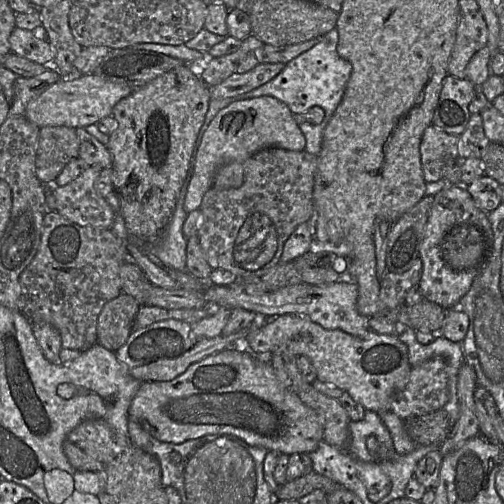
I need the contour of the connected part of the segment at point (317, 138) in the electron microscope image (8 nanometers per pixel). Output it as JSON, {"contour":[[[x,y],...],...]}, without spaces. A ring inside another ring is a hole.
{"contour":[[[335,27],[322,36],[320,41],[312,48],[286,63],[283,70],[267,83],[235,98],[211,99],[205,115],[205,121],[195,141],[195,153],[201,143],[203,134],[221,109],[236,99],[272,96],[285,103],[293,114],[305,114],[315,106],[323,109],[324,116],[321,123],[315,125],[305,122],[298,125],[306,140],[304,150],[310,154],[318,155],[322,147],[324,129],[342,100],[347,81],[352,71],[351,63],[338,55],[336,50],[337,42],[338,30]]]}

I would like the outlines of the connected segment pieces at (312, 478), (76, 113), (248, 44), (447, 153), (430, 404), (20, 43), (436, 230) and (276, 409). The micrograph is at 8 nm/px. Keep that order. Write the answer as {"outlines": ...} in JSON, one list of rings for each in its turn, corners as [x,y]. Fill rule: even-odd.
{"outlines":[[[[312,471],[305,476],[279,485],[274,493],[274,498],[275,500],[299,500],[316,489],[321,489],[326,493],[329,493],[342,487],[342,485],[333,481],[329,477]]],[[[94,74],[81,75],[73,80],[61,78],[28,103],[25,116],[39,128],[66,126],[85,129],[85,127],[112,115],[113,107],[121,99],[130,95],[133,90],[128,85],[108,82]]],[[[250,34],[241,41],[239,48],[225,56],[210,57],[201,65],[200,77],[211,87],[234,74],[243,74],[259,63],[259,51],[264,43]]],[[[431,124],[423,133],[420,156],[425,182],[441,180],[449,168],[460,159],[458,137]]],[[[437,356],[411,368],[406,386],[391,401],[390,411],[401,419],[414,418],[442,409],[448,400],[446,361]]],[[[15,26],[9,36],[11,52],[24,57],[47,68],[54,66],[55,50],[48,42],[35,36],[33,30],[26,30]]],[[[447,184],[435,194],[419,252],[422,274],[418,286],[423,298],[445,310],[458,307],[479,274],[492,239],[488,213],[476,205],[466,186]]],[[[244,346],[208,355],[170,381],[142,382],[129,406],[128,415],[154,438],[174,444],[207,435],[231,435],[250,446],[292,455],[311,453],[324,440],[323,419],[297,395],[283,387],[274,373],[271,360],[252,354]]]]}

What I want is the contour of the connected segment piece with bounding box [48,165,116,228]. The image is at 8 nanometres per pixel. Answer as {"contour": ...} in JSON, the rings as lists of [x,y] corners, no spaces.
{"contour":[[[90,165],[70,183],[48,187],[55,198],[55,211],[80,226],[111,228],[116,212],[95,189],[101,171],[101,166]]]}

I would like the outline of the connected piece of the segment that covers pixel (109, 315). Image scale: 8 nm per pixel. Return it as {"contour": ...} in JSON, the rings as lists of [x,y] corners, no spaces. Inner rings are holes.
{"contour":[[[121,292],[107,302],[97,322],[97,343],[110,352],[116,352],[127,341],[139,309],[139,303],[132,296]]]}

